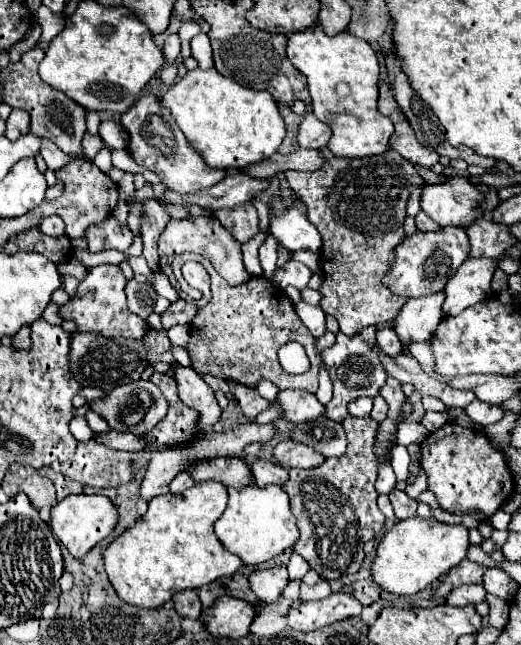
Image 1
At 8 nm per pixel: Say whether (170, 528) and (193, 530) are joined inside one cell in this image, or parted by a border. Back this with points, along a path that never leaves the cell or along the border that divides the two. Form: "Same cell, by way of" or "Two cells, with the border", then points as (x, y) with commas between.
Same cell, by way of (183, 534)

